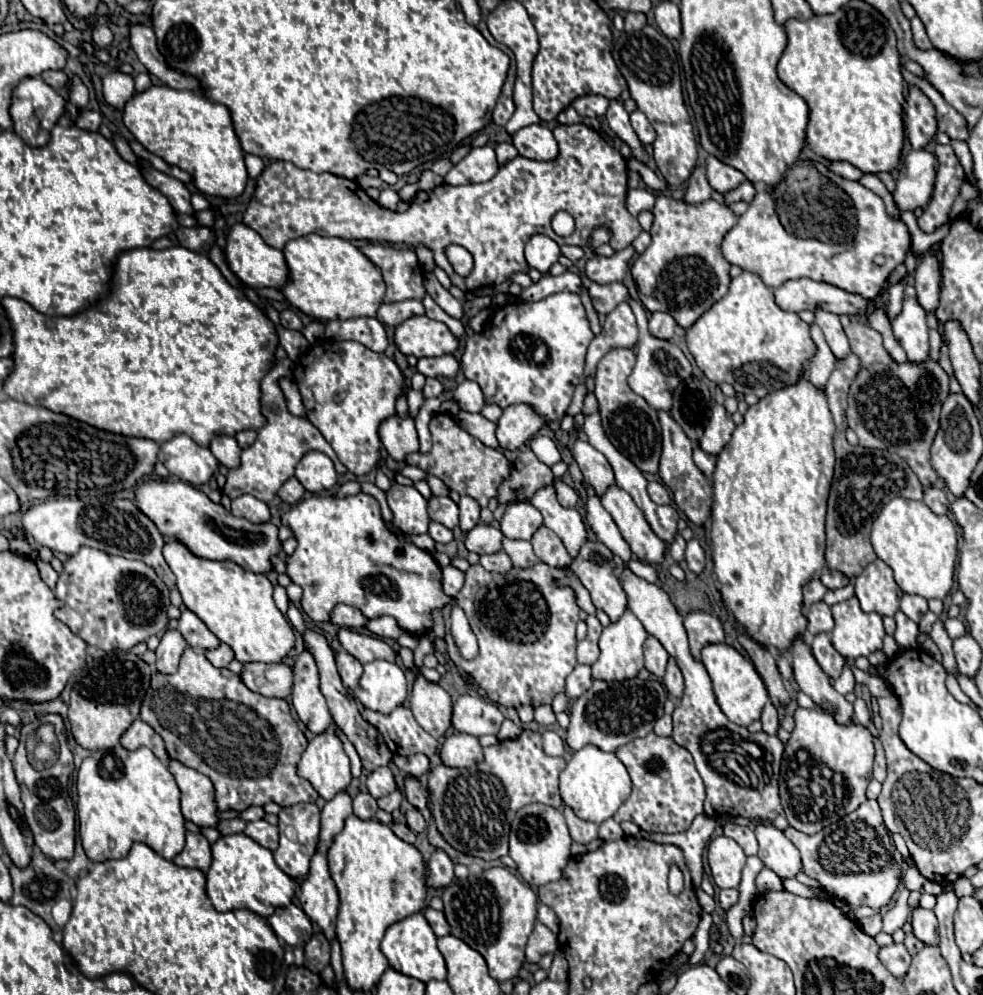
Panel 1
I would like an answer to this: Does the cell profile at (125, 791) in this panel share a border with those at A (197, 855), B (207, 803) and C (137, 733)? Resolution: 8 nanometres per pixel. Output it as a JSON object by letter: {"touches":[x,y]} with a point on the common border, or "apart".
{"A":{"touches":[182,848]},"B":{"touches":[178,789]},"C":{"touches":[144,747]}}

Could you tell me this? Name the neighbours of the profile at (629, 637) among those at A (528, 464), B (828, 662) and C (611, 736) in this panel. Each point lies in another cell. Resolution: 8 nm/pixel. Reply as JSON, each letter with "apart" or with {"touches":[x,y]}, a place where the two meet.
{"A":"apart","B":"apart","C":{"touches":[614,680]}}

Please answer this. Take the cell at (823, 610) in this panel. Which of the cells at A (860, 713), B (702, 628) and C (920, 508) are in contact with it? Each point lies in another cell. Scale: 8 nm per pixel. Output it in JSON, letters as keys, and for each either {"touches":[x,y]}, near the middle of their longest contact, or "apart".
{"A":"apart","B":"apart","C":"apart"}

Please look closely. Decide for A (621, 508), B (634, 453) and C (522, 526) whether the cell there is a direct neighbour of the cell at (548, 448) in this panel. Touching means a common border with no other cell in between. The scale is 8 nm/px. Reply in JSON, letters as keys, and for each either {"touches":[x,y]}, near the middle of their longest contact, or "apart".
{"A":"apart","B":"apart","C":"apart"}

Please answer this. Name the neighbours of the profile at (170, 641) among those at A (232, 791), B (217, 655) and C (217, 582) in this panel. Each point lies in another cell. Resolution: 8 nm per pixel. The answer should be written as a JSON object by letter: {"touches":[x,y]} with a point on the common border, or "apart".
{"A":{"touches":[177,667]},"B":"apart","C":"apart"}

